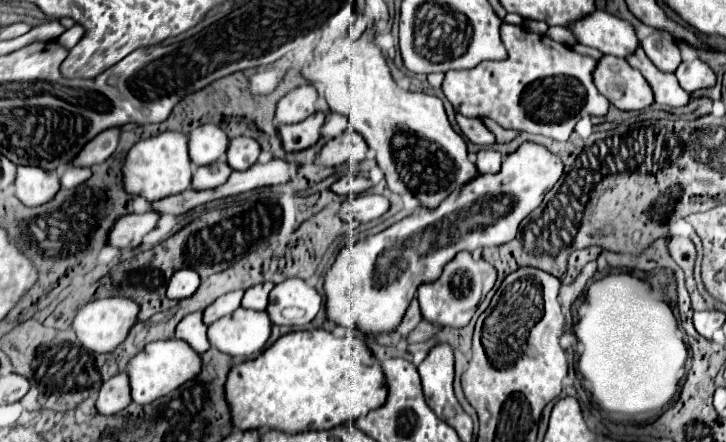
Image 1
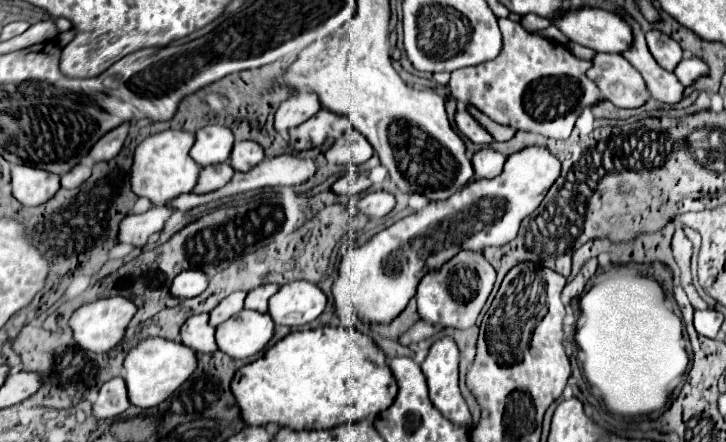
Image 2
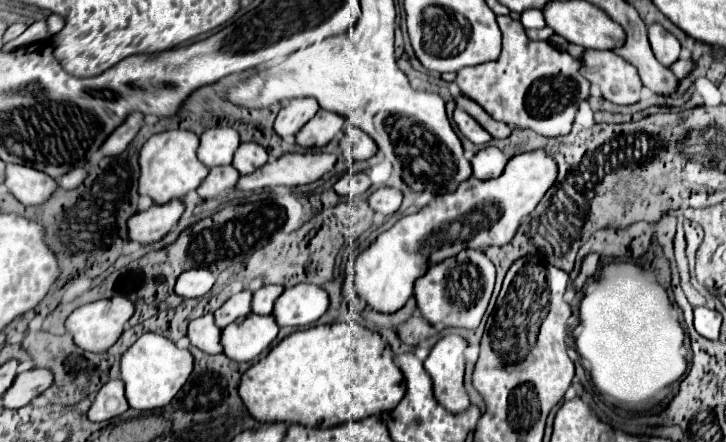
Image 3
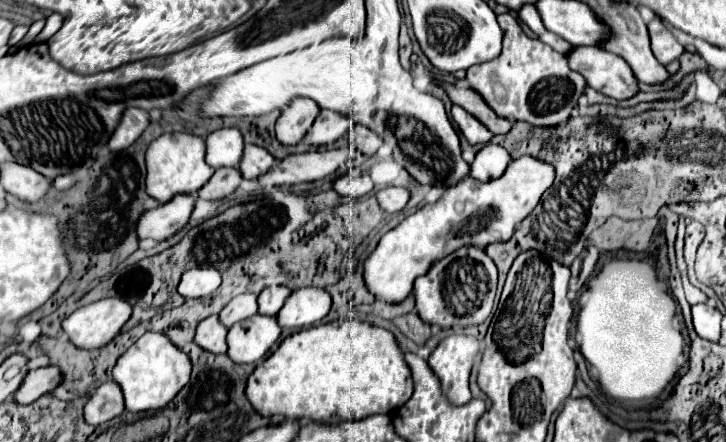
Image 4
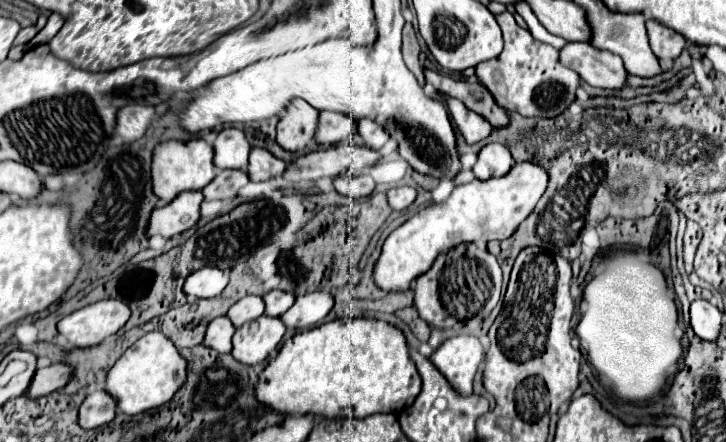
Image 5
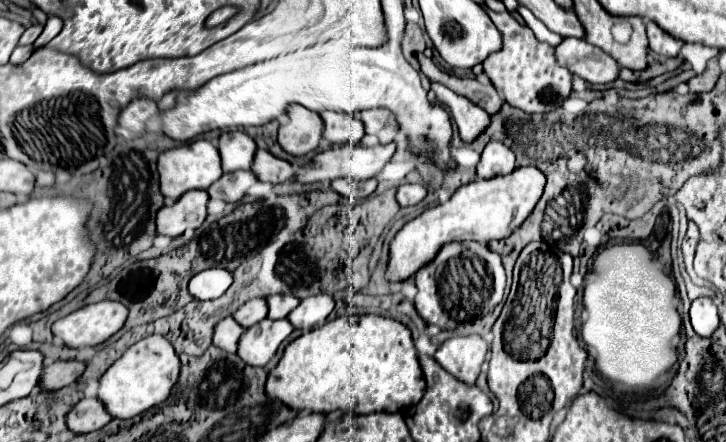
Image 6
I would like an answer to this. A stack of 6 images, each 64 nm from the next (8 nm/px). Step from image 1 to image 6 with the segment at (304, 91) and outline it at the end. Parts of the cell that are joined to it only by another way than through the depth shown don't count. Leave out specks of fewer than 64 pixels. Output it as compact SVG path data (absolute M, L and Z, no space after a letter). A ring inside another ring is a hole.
M290 104L286 116L288 122L278 128L278 144L292 156L316 150L322 140L322 118L302 104Z

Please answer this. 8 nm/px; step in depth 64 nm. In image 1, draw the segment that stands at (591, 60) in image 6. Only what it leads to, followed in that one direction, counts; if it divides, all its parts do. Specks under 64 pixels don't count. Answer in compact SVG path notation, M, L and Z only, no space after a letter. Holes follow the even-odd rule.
M604 56L598 62L594 84L620 110L644 110L654 104L652 88L644 76L616 56Z

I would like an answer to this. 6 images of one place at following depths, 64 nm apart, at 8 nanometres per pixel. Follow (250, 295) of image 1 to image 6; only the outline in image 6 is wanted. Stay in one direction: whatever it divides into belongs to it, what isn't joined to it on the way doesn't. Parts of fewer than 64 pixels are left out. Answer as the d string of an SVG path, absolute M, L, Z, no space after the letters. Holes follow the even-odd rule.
M272 294L266 298L266 302L268 302L268 318L276 320L286 318L288 312L292 312L300 300L290 294Z

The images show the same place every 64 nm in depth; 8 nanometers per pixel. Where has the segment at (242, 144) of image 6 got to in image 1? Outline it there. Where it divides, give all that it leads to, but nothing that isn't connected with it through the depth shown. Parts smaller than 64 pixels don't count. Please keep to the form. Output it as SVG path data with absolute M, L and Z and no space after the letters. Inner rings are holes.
M202 124L194 128L192 134L188 136L188 154L192 154L190 160L196 166L224 160L226 150L228 150L228 136L216 124Z

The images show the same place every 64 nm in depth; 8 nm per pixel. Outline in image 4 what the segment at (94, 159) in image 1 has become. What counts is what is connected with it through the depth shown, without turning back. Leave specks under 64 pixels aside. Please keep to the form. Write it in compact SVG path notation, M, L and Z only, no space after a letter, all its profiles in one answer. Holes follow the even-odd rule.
M128 108L118 124L118 128L114 130L112 138L108 140L108 148L112 152L120 152L124 148L128 148L148 126L148 112L142 108Z

